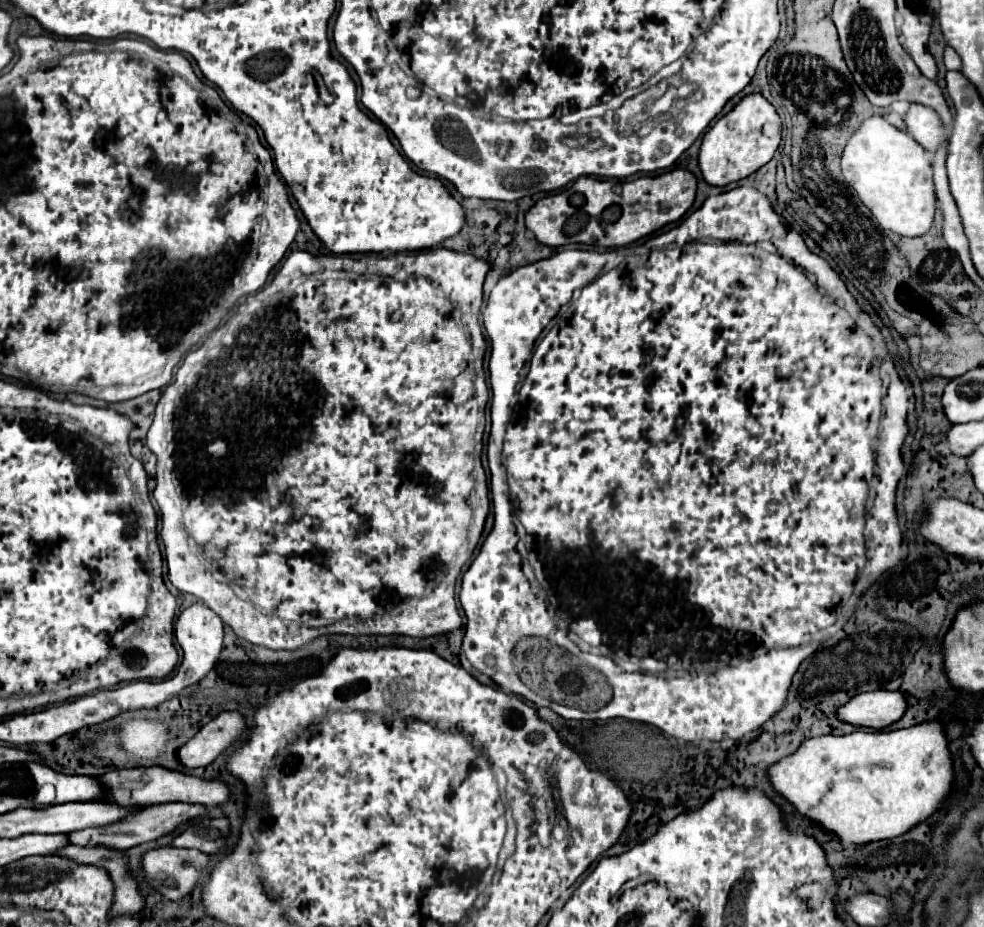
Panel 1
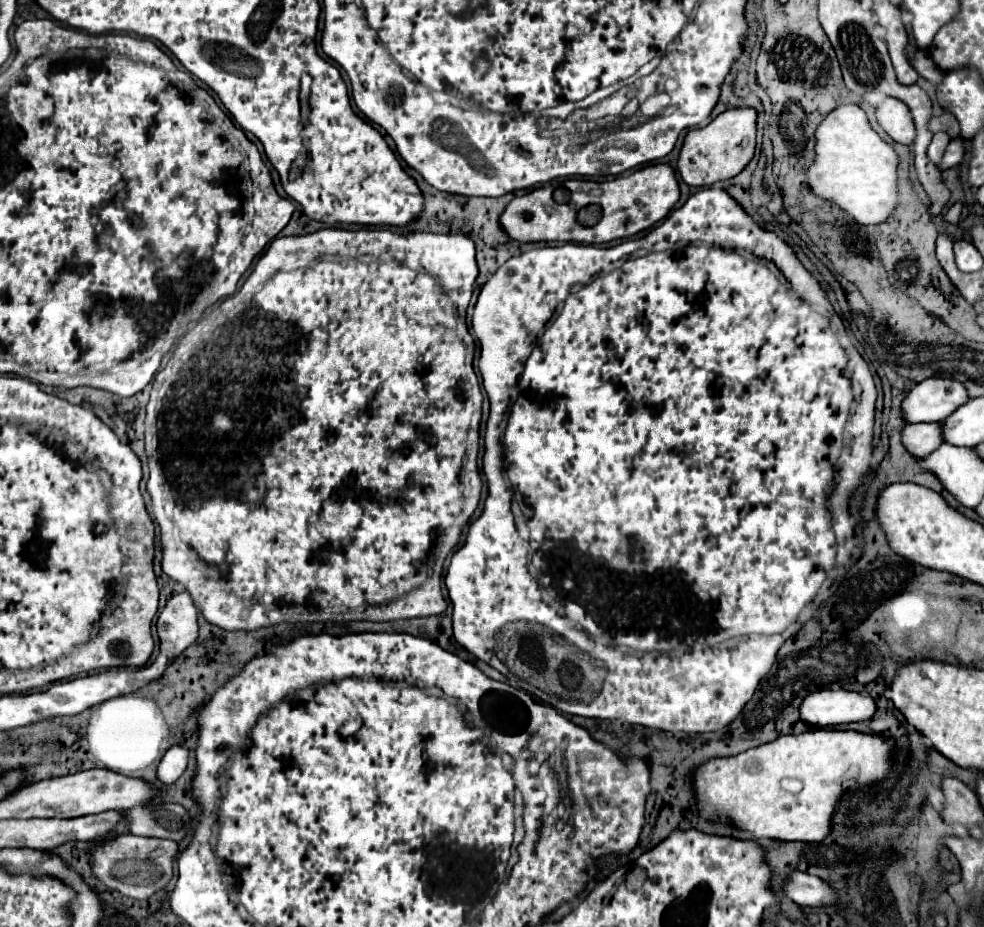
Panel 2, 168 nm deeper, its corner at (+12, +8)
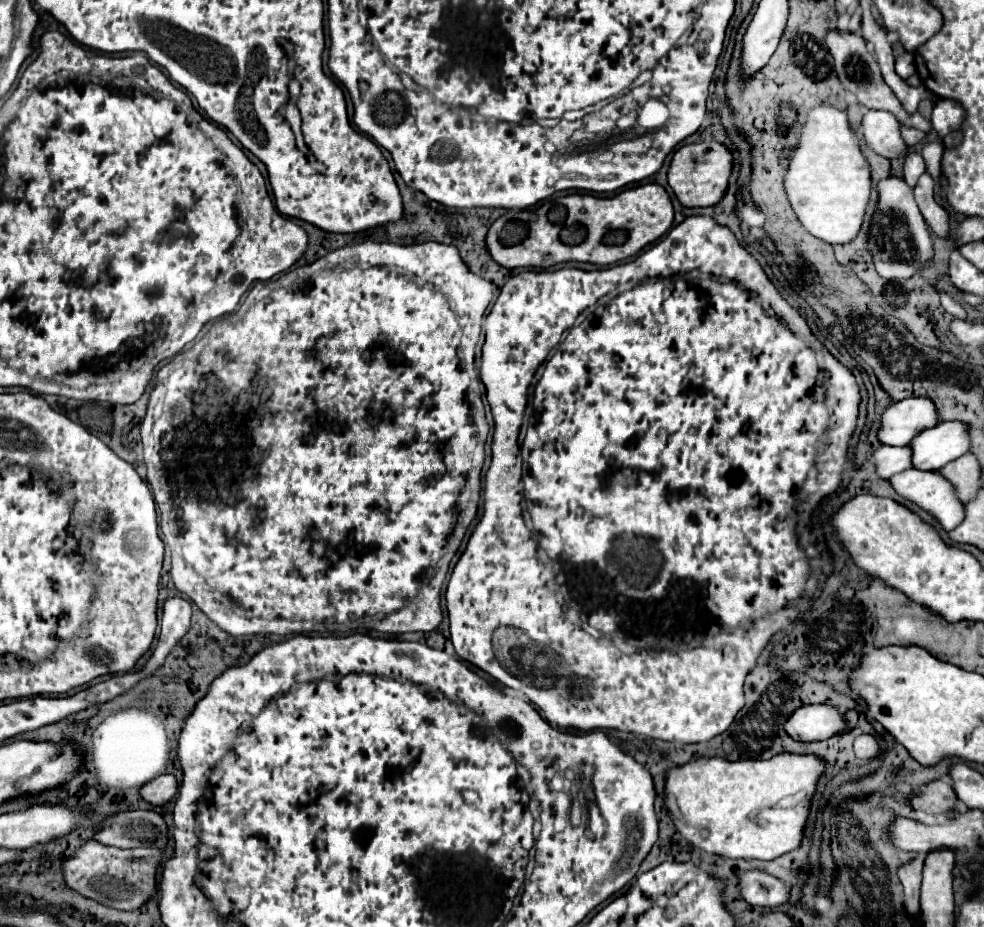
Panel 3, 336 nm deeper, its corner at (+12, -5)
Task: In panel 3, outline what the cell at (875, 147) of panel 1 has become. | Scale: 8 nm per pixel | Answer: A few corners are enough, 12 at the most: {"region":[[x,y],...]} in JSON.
{"region":[[808,112],[784,174],[796,218],[844,244],[872,182],[846,112]]}

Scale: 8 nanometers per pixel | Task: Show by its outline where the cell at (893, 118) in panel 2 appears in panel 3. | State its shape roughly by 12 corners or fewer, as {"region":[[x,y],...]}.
{"region":[[868,110],[864,144],[888,160],[906,156],[900,122]]}

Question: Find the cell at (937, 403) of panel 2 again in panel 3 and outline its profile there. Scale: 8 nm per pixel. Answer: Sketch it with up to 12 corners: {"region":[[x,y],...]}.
{"region":[[928,398],[890,404],[878,426],[886,446],[908,446],[938,422]]}

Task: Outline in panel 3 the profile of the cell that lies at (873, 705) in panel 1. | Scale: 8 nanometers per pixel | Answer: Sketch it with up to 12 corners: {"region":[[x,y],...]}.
{"region":[[828,704],[796,708],[784,730],[800,742],[826,740],[846,726]]}

